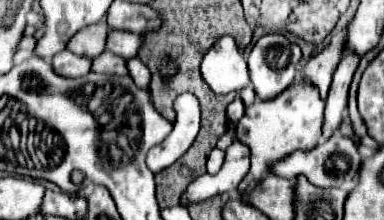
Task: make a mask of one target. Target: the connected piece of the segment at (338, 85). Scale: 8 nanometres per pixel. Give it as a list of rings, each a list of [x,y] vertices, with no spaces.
[[[346,55],[338,63],[334,71],[334,79],[326,97],[326,109],[324,109],[324,123],[322,123],[322,137],[328,139],[334,131],[340,129],[340,123],[346,113],[346,99],[348,99],[348,87],[352,81],[352,75],[358,67],[356,55]]]

